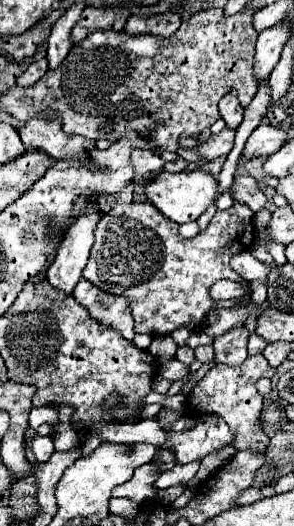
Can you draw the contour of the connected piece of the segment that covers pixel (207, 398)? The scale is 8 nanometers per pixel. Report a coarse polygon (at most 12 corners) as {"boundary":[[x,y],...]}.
{"boundary":[[249,355],[213,365],[187,397],[187,413],[219,415],[235,447],[263,451],[267,433],[255,384],[275,375]]}

